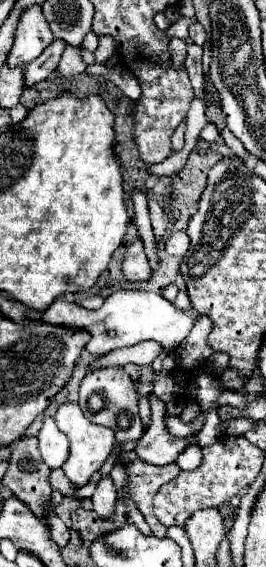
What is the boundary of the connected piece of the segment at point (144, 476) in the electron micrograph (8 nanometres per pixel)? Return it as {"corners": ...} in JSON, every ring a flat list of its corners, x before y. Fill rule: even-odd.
{"corners":[[133,461,127,465,127,473,129,473,129,493,133,495,139,511,143,513,145,521,149,523,153,535,157,537,165,537,167,527,163,523,159,523,159,519,153,515,153,495,157,493,157,489,175,479,179,475,179,467,175,463,171,465,149,465,143,461]]}

